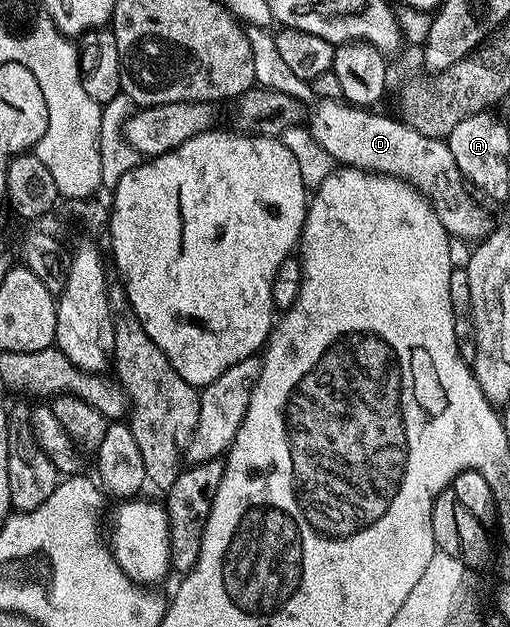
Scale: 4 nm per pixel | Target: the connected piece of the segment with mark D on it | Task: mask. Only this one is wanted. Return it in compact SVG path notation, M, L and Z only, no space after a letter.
M321 99L316 105L310 111L312 136L337 164L407 179L427 196L449 236L479 241L489 234L488 215L475 199L445 140L424 137L399 118L375 115L375 110L353 107L347 101Z

